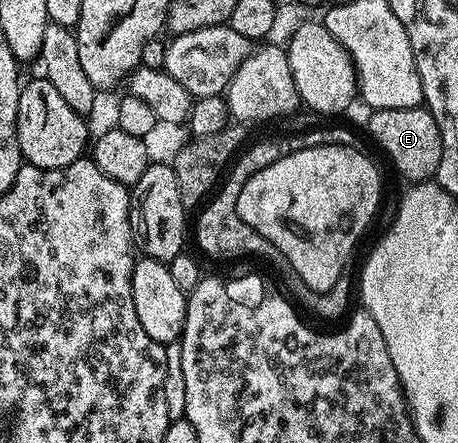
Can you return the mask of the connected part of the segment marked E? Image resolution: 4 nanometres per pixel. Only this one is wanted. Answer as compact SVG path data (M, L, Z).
M424 106L416 108L376 108L369 113L366 128L382 147L382 152L394 163L394 168L406 182L430 182L438 175L442 157L440 126Z

